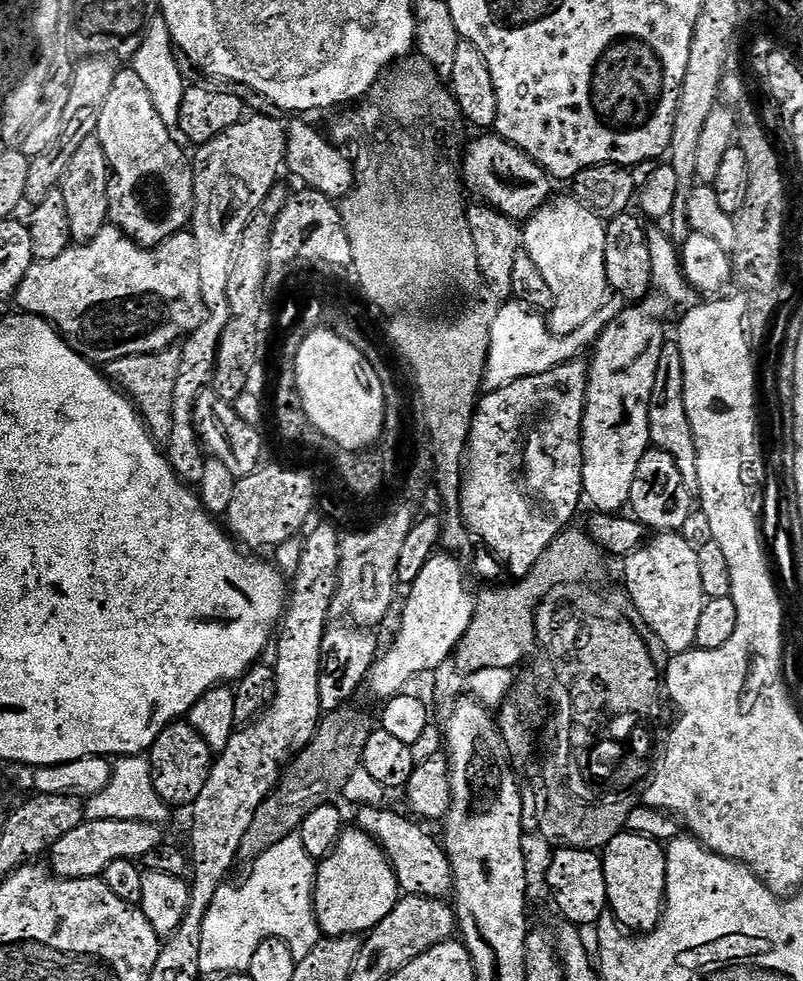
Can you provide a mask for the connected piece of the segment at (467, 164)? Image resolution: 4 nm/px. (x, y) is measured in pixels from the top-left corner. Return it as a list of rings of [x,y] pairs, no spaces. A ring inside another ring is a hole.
[[[480,134],[476,141],[464,152],[462,180],[473,188],[489,207],[503,213],[511,220],[523,222],[550,198],[553,181],[536,161],[531,160],[524,151],[508,143],[499,134]],[[492,135],[492,136],[488,136]]]

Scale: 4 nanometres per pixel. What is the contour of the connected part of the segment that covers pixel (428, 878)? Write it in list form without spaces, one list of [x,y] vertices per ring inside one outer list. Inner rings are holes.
[[[388,806],[360,808],[355,823],[363,832],[370,834],[379,842],[381,850],[392,864],[403,895],[429,896],[435,900],[447,897],[454,888],[452,864],[448,861],[448,855],[444,853],[441,841],[437,837],[435,840],[422,825],[407,820],[412,818],[401,812],[391,812]]]

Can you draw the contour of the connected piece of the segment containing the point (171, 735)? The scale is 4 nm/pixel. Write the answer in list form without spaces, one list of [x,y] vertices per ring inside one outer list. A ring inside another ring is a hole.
[[[176,720],[169,723],[156,738],[148,751],[151,764],[151,778],[154,790],[169,807],[189,807],[202,792],[209,777],[214,754],[201,735],[187,721]]]

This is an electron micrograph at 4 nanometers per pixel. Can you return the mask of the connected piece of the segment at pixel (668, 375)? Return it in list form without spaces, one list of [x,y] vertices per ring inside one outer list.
[[[665,342],[658,354],[658,370],[654,374],[654,388],[650,394],[650,406],[648,407],[648,431],[651,443],[655,447],[664,448],[675,458],[685,485],[698,485],[696,447],[694,446],[694,434],[690,430],[690,418],[686,414],[684,371],[679,343]]]

